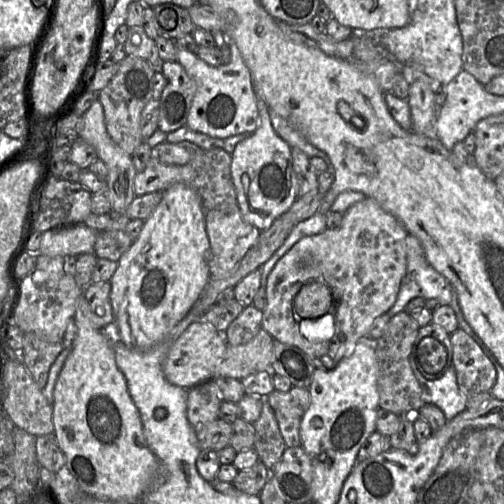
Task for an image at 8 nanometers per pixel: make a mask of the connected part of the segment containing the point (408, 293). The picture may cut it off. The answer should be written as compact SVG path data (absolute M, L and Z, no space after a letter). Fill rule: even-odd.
M408 234L405 242L406 273L396 301L386 313L391 318L404 311L409 301L416 297L425 300L437 299L441 305L449 305L452 300L453 287L428 263L418 238Z

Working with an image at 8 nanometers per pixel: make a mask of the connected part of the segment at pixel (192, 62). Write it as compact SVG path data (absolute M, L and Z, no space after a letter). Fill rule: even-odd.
M225 34L224 46L230 50L230 62L211 67L197 58L195 53L176 47L178 62L196 83L196 92L185 126L214 138L227 138L243 133L252 133L258 125L257 96L253 79L235 41Z

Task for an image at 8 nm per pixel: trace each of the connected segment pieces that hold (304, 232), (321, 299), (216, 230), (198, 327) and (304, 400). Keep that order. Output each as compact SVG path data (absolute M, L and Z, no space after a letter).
M315 213L307 220L297 223L290 231L283 244L261 266L260 287L266 287L267 278L277 261L300 239L306 236L317 235L327 229L326 215Z
M312 281L303 285L293 302L296 317L317 318L328 312L332 304L330 288L322 281Z
M205 210L204 215L206 232L210 243L210 277L224 277L239 264L257 241L262 231L245 222L240 210L234 210L231 213Z
M204 320L191 323L170 347L163 364L165 378L171 384L187 390L213 380L216 368L224 359L227 350L227 343L222 333L224 332L218 332Z
M292 386L287 392L273 390L266 398L286 447L301 446L300 424L309 406L309 389Z

